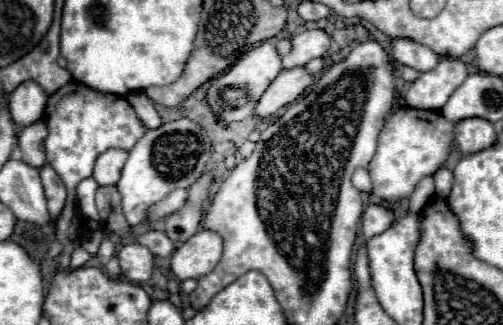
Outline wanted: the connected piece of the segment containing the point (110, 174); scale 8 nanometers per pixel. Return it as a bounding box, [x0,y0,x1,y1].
[92,149,128,187]

